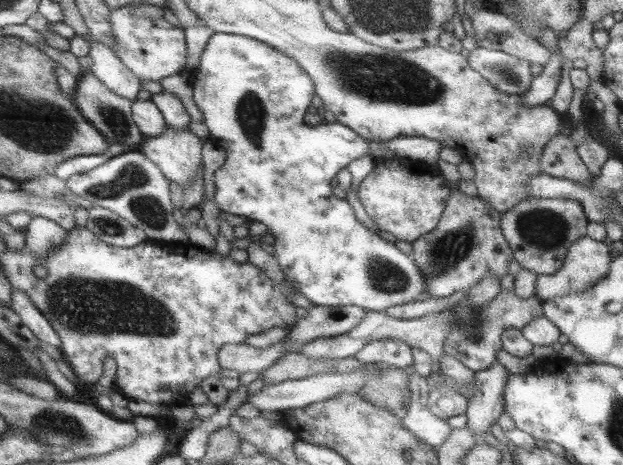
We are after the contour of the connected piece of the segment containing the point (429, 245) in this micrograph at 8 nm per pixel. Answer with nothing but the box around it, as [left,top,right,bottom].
[410,160,513,299]

